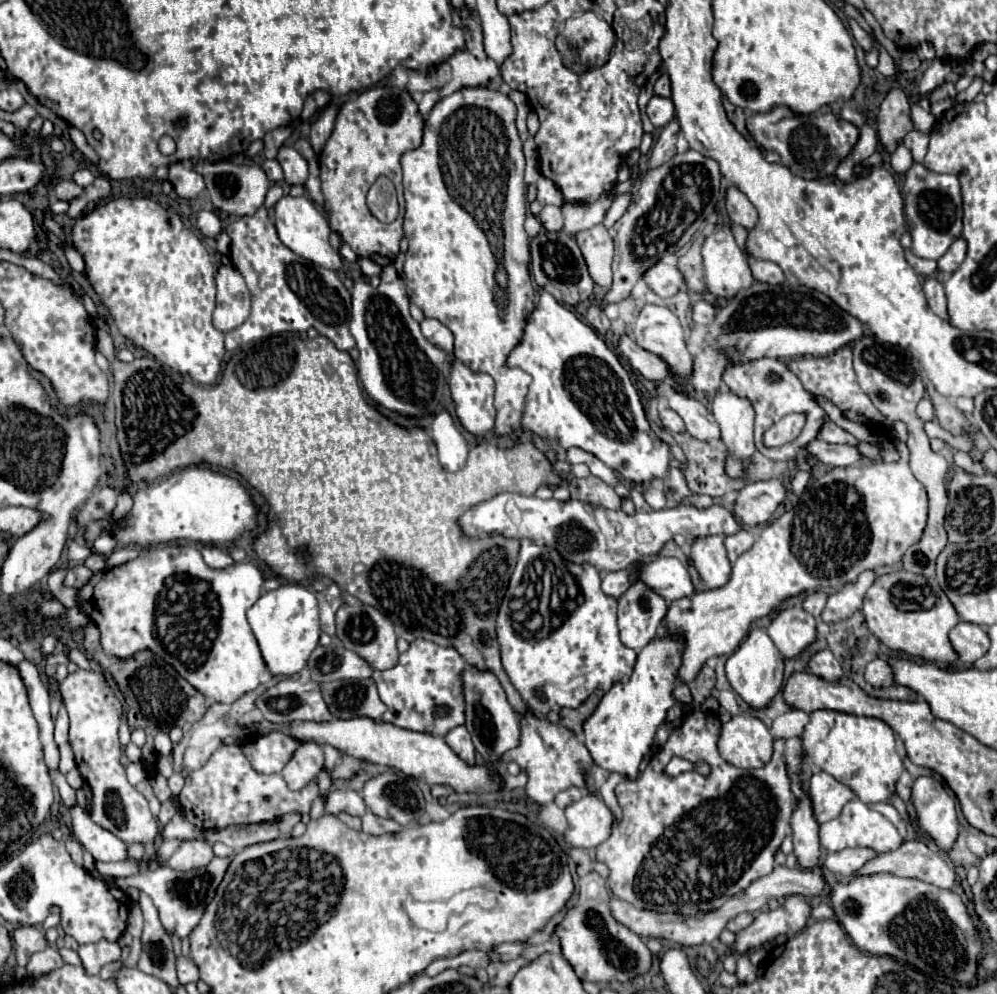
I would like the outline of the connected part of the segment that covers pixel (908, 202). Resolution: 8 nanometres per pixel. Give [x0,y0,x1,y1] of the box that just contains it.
[901,163,963,261]

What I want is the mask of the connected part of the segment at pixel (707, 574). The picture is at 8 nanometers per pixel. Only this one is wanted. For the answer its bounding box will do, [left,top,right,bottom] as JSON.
[691,535,731,589]

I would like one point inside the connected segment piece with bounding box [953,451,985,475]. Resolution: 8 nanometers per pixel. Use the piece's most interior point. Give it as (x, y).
(962, 460)

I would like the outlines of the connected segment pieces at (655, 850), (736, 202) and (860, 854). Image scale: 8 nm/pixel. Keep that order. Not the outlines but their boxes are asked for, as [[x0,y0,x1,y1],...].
[[595,709,805,915],[727,187,759,231],[823,847,879,875]]

